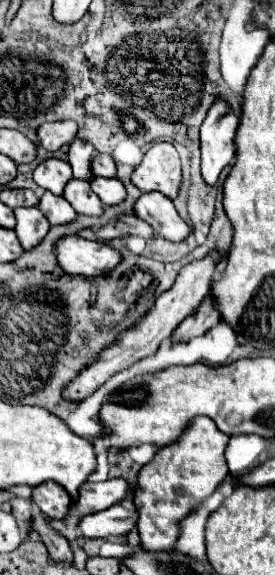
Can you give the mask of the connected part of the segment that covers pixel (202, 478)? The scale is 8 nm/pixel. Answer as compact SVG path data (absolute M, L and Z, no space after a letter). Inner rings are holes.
M208 416L196 418L180 440L164 446L158 454L140 470L138 492L134 492L134 504L138 508L138 532L140 544L148 550L172 550L178 542L180 522L208 498L220 482L228 476L224 450L228 436L214 426Z

